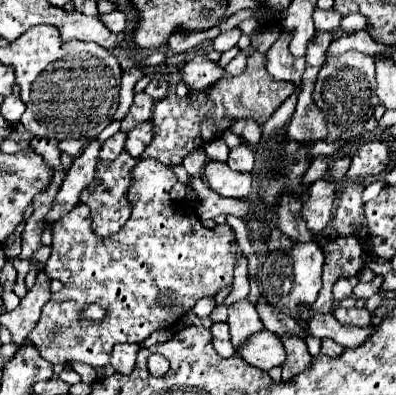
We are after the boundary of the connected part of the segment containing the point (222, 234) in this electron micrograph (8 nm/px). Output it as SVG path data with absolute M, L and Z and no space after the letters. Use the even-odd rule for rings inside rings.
M140 159L132 169L132 189L128 189L132 213L126 225L114 237L98 237L90 231L90 209L82 203L54 223L52 255L44 271L50 279L60 281L62 289L52 293L52 299L42 309L42 317L36 323L36 329L28 333L28 339L52 365L68 361L82 361L92 367L108 365L112 347L116 343L142 343L150 337L152 331L176 325L182 319L180 315L188 313L188 309L192 309L198 299L214 297L222 287L232 283L234 263L238 257L244 257L242 253L234 253L240 247L234 239L232 227L218 225L216 229L206 229L188 203L174 203L168 191L176 181L178 179L170 167L160 165L160 161ZM86 305L100 305L108 313L102 321L82 325L78 341L78 325L72 323L78 323L78 311L82 311Z

